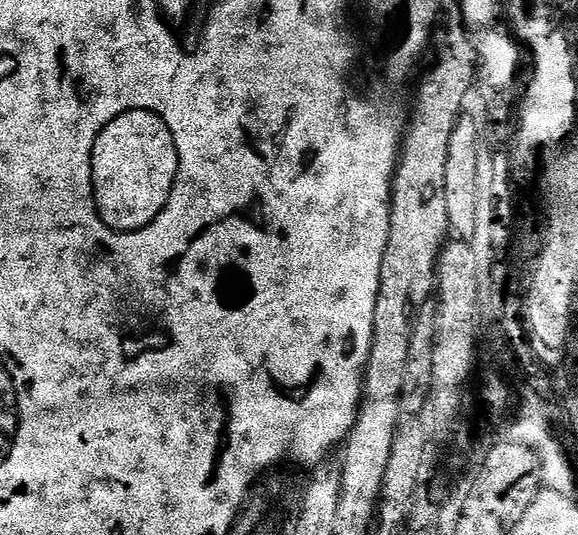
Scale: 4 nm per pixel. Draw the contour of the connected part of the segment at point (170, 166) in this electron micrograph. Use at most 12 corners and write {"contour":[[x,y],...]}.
{"contour":[[124,112],[95,140],[99,217],[116,233],[165,209],[180,160],[169,125]]}

